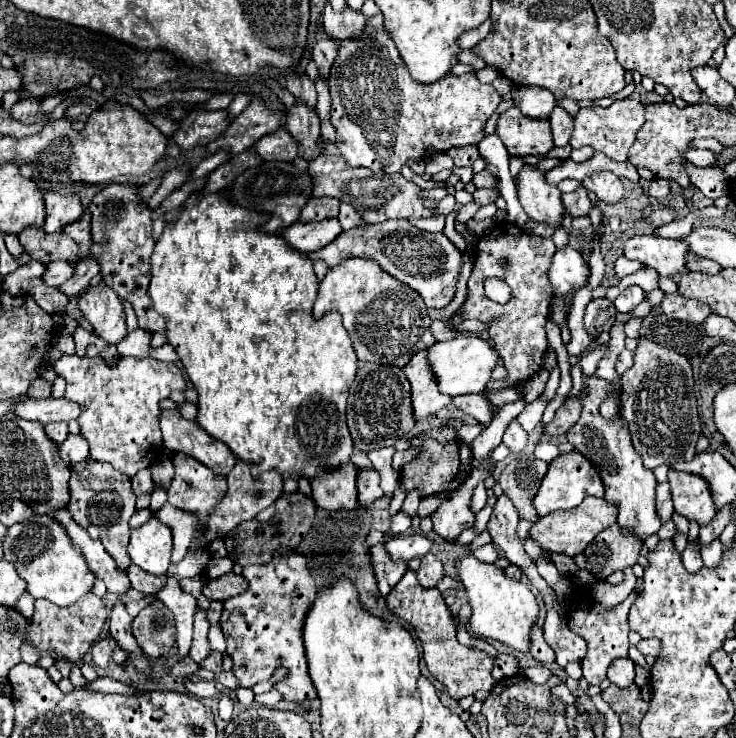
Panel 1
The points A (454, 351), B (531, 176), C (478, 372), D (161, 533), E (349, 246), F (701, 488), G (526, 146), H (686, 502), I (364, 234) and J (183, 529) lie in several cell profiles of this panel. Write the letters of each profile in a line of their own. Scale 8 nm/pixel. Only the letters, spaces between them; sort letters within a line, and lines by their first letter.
A C
B
D
E I
F H
G
J

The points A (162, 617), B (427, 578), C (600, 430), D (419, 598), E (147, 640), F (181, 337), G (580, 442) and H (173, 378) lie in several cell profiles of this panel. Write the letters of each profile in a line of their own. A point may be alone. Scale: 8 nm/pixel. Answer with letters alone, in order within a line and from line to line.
A E
B
C G
D
F
H

